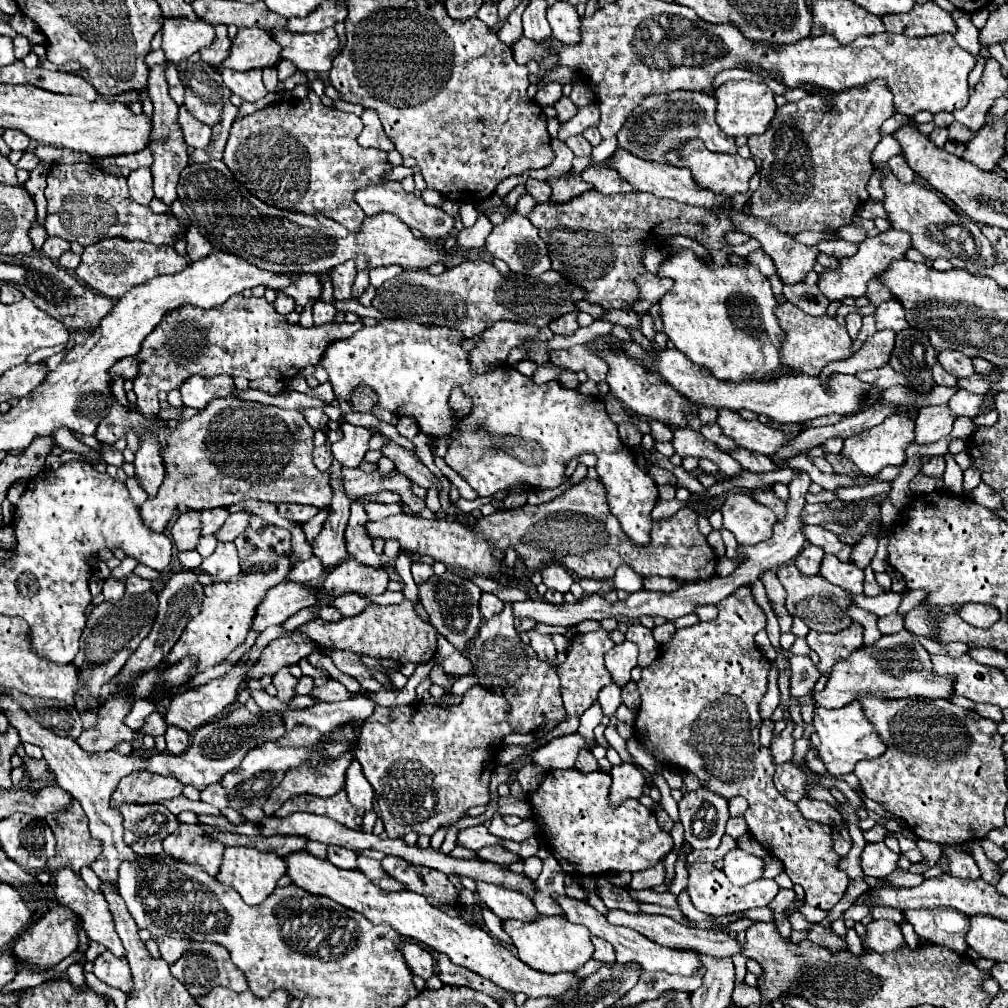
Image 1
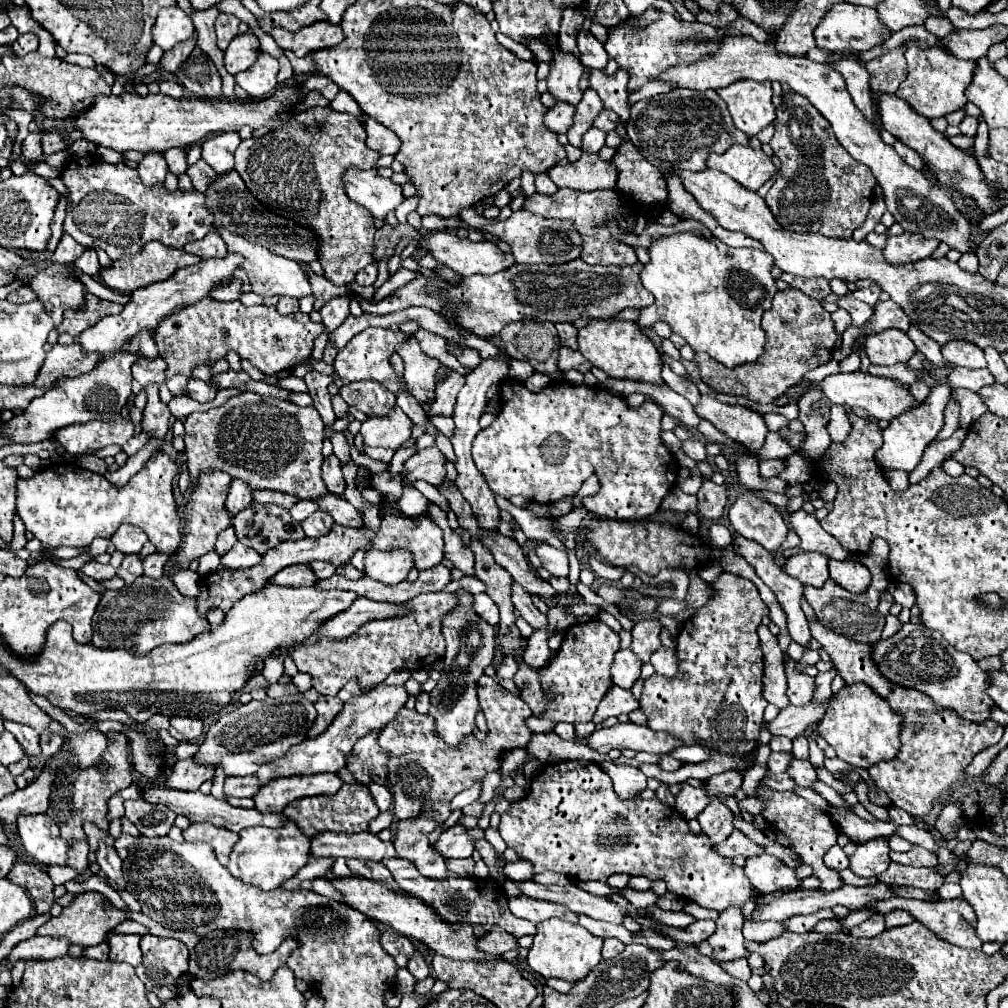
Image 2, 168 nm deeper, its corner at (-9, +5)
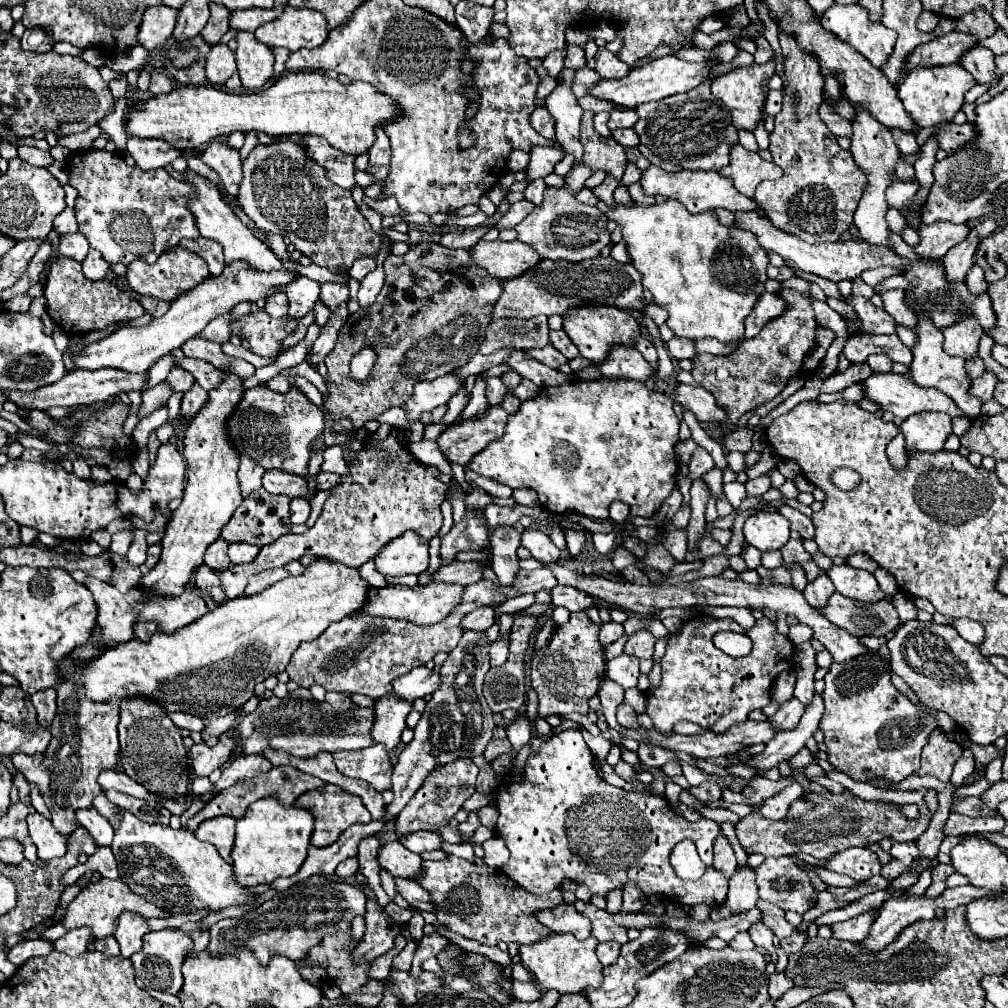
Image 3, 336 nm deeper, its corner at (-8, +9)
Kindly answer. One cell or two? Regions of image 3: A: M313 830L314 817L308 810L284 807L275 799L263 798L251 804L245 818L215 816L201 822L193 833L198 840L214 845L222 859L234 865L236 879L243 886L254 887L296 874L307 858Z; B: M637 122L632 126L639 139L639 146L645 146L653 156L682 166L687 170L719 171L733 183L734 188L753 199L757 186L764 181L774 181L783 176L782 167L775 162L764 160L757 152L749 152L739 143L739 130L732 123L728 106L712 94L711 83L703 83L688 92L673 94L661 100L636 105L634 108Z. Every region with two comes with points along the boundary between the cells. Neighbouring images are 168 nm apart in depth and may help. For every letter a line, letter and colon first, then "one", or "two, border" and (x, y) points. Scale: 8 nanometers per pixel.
A: two, border (237, 819), (234, 828), (234, 840), (230, 851), (232, 862)
B: two, border (738, 143), (729, 150), (728, 163), (718, 170)

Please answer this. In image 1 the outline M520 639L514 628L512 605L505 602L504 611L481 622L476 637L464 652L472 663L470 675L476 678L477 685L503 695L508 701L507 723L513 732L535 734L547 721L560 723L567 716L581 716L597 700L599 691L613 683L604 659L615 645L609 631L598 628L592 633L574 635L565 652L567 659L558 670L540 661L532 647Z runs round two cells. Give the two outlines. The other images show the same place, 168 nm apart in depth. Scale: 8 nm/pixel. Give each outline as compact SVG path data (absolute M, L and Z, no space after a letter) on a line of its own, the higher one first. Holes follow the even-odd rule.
M505 602L504 611L481 622L476 637L468 643L464 654L472 663L470 675L476 678L477 685L488 688L496 695L503 695L508 701L507 723L513 732L535 734L547 721L565 721L567 714L557 670L540 661L532 647L520 639L514 628L512 605Z
M598 628L592 633L584 633L584 635L577 633L572 637L569 645L565 652L567 659L558 666L557 674L561 683L563 707L567 716L581 716L597 700L599 691L613 683L612 676L605 667L604 657L615 643L610 638L609 631Z

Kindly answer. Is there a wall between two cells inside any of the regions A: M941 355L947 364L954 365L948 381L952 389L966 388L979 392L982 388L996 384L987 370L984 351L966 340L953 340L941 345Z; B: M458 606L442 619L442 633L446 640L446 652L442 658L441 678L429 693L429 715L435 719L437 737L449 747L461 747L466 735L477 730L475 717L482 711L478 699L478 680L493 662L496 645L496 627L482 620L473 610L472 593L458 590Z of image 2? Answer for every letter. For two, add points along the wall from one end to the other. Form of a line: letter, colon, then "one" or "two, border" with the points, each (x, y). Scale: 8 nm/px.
A: two, border (954, 367), (970, 368), (986, 367)
B: one

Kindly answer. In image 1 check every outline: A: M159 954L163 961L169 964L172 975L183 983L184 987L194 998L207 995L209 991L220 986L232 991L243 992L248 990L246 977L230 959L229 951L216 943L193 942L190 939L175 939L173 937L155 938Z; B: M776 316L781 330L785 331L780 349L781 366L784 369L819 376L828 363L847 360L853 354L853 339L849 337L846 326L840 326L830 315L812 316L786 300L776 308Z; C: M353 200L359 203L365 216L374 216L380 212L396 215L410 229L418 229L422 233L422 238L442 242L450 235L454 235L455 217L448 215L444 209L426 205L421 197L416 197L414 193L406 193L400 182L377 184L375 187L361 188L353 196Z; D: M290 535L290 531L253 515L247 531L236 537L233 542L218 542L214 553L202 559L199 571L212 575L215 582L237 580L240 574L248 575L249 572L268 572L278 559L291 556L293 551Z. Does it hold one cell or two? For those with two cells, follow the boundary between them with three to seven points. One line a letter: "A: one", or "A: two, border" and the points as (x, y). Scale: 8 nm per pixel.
A: two, border (192, 941), (190, 946), (177, 960), (169, 964)
B: one
C: one
D: two, border (233, 541), (238, 557), (241, 573)

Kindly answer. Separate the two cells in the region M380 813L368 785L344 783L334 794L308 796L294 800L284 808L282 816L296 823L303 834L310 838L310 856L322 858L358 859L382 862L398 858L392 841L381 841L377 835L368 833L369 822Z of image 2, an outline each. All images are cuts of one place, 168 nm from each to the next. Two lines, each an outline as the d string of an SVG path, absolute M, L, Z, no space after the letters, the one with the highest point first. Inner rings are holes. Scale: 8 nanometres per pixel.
M344 783L334 794L308 796L290 802L284 808L282 816L296 823L307 838L313 839L314 835L325 831L347 834L366 832L369 822L372 822L379 813L379 807L368 785Z
M325 831L310 839L310 856L322 858L358 859L382 862L398 858L392 841L381 841L377 835L366 832L357 834Z

